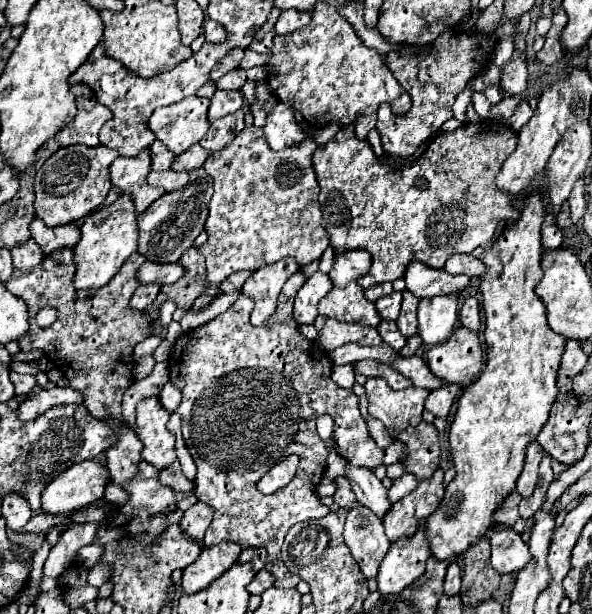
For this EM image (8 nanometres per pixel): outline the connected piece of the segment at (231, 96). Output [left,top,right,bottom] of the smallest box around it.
[208,91,244,121]

